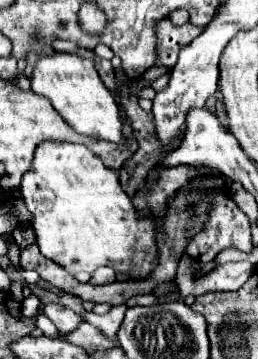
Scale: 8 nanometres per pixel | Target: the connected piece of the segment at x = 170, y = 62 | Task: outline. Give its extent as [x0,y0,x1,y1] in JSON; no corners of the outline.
[156,19,204,67]

